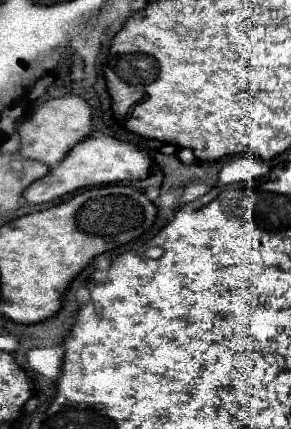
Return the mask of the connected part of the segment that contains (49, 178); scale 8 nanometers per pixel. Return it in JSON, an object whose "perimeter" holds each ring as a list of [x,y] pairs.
{"perimeter":[[[102,134],[102,136],[90,136],[90,140],[82,140],[82,144],[74,146],[74,152],[66,156],[66,160],[54,168],[50,168],[50,174],[46,174],[42,180],[36,180],[30,188],[26,188],[24,198],[32,204],[52,202],[66,194],[72,194],[80,188],[92,188],[122,180],[144,180],[152,176],[154,172],[154,160],[140,148],[136,148],[130,142],[118,140],[114,136]]]}

